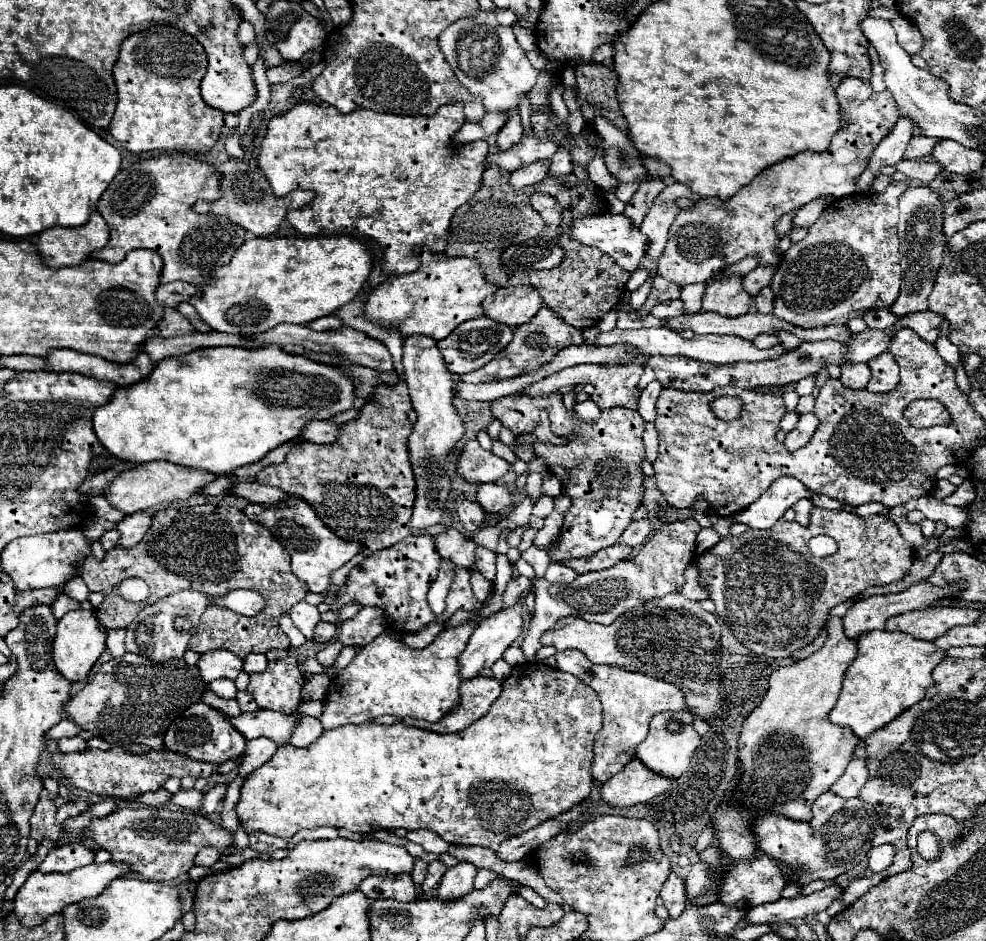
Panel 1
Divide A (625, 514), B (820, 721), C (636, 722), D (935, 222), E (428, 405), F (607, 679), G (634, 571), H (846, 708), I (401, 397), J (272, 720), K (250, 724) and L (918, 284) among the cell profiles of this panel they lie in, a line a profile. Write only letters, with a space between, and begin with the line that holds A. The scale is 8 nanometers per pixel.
A
B
C F
D L
E
G
H
I
J K

